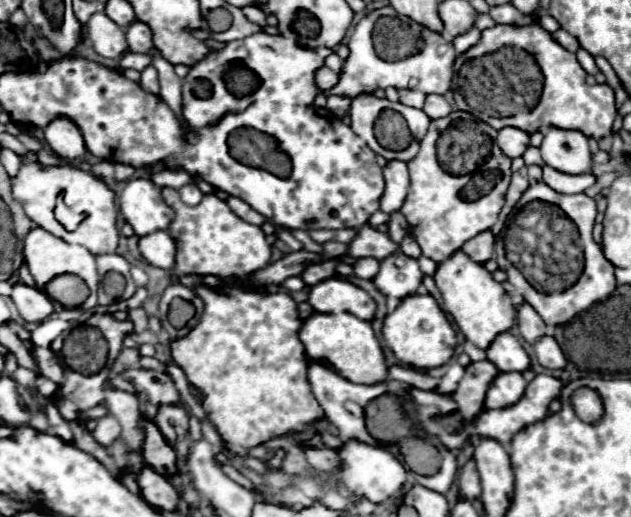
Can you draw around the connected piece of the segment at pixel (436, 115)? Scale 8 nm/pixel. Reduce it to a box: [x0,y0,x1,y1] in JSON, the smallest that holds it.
[423,95,453,119]

